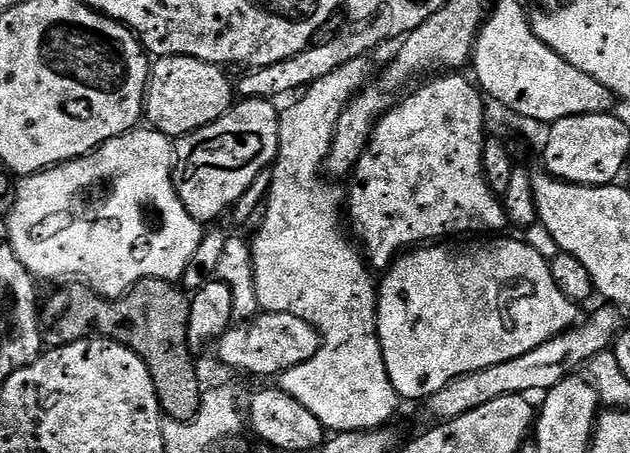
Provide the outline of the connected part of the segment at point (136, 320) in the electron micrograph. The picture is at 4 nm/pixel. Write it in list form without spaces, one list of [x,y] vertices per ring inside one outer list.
[[[143,279],[133,285],[128,294],[121,295],[118,299],[105,299],[97,291],[79,281],[69,282],[61,287],[64,288],[57,295],[50,296],[45,303],[44,300],[42,303],[40,338],[45,348],[61,347],[64,343],[73,343],[85,338],[84,323],[93,323],[103,338],[123,343],[144,362],[146,369],[150,369],[150,377],[154,381],[161,412],[168,419],[185,423],[196,416],[202,398],[202,386],[200,387],[200,375],[196,372],[196,363],[192,360],[194,351],[188,343],[191,307],[189,292],[170,279]]]

